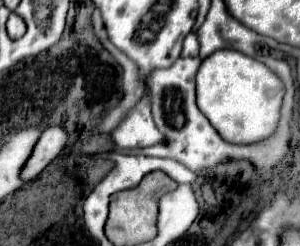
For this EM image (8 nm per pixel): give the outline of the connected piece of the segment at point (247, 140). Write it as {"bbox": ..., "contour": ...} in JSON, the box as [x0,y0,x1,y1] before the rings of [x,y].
{"bbox":[197,50,283,144],"contour":[[[237,50],[213,52],[197,72],[197,106],[219,136],[231,144],[255,144],[273,136],[281,120],[283,96],[283,80],[265,64]]]}

